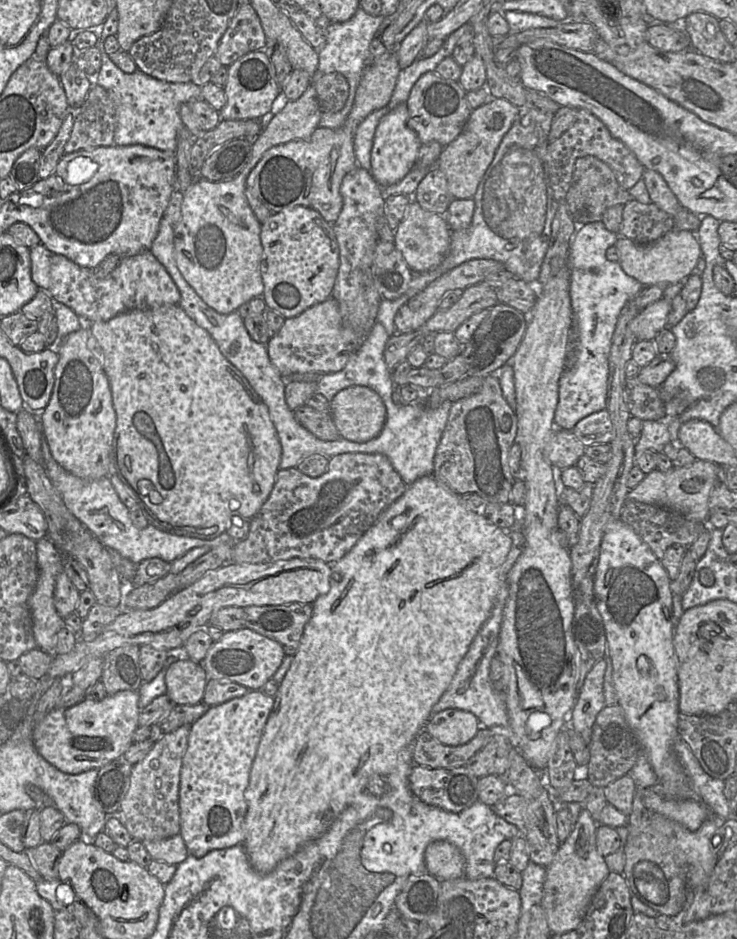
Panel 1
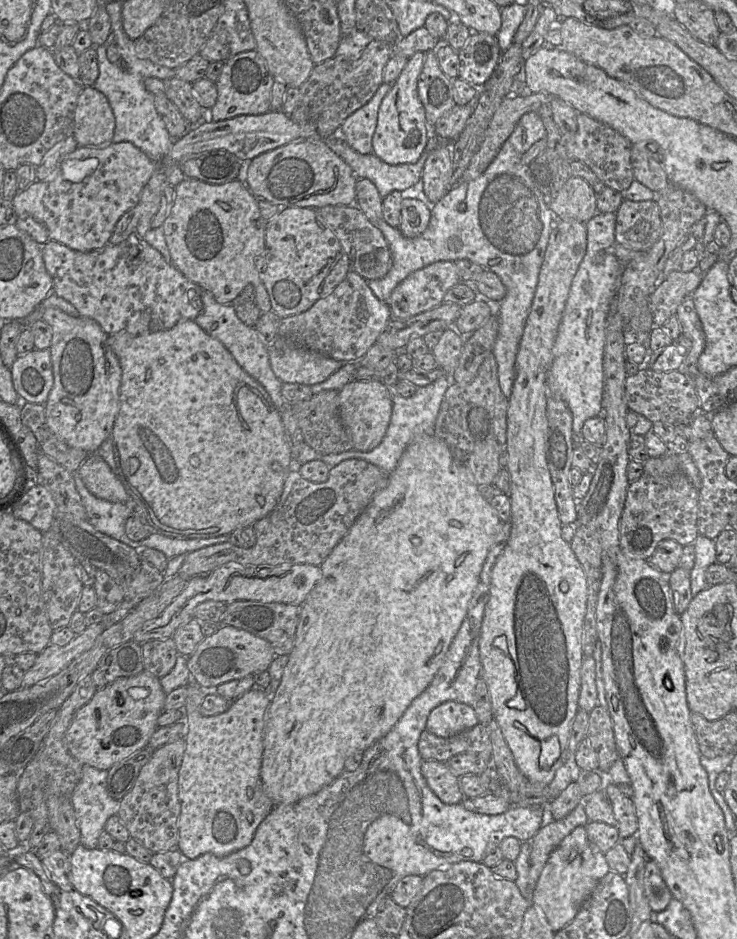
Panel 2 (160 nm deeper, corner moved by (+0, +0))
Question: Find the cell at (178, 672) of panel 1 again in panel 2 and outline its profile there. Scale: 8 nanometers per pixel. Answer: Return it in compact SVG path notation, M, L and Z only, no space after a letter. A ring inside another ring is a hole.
M195 683L189 684L188 687L189 696L184 706L187 734L178 773L180 802L178 850L183 859L195 859L205 853L224 857L248 846L260 823L275 806L266 794L260 776L266 713L271 703L271 695L261 688L253 688L232 701L227 711L205 717L200 714L199 708L207 691Z

